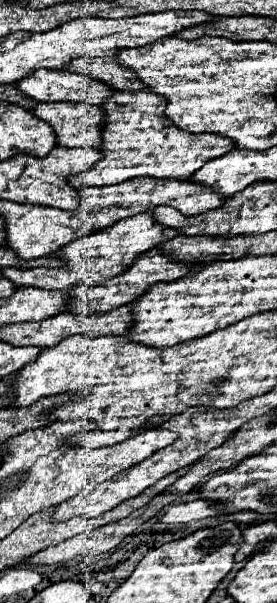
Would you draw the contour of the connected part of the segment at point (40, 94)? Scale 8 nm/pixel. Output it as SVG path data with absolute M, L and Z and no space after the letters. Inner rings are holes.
M34 70L16 82L18 90L36 102L86 102L100 104L112 94L112 88L78 72L68 70Z

